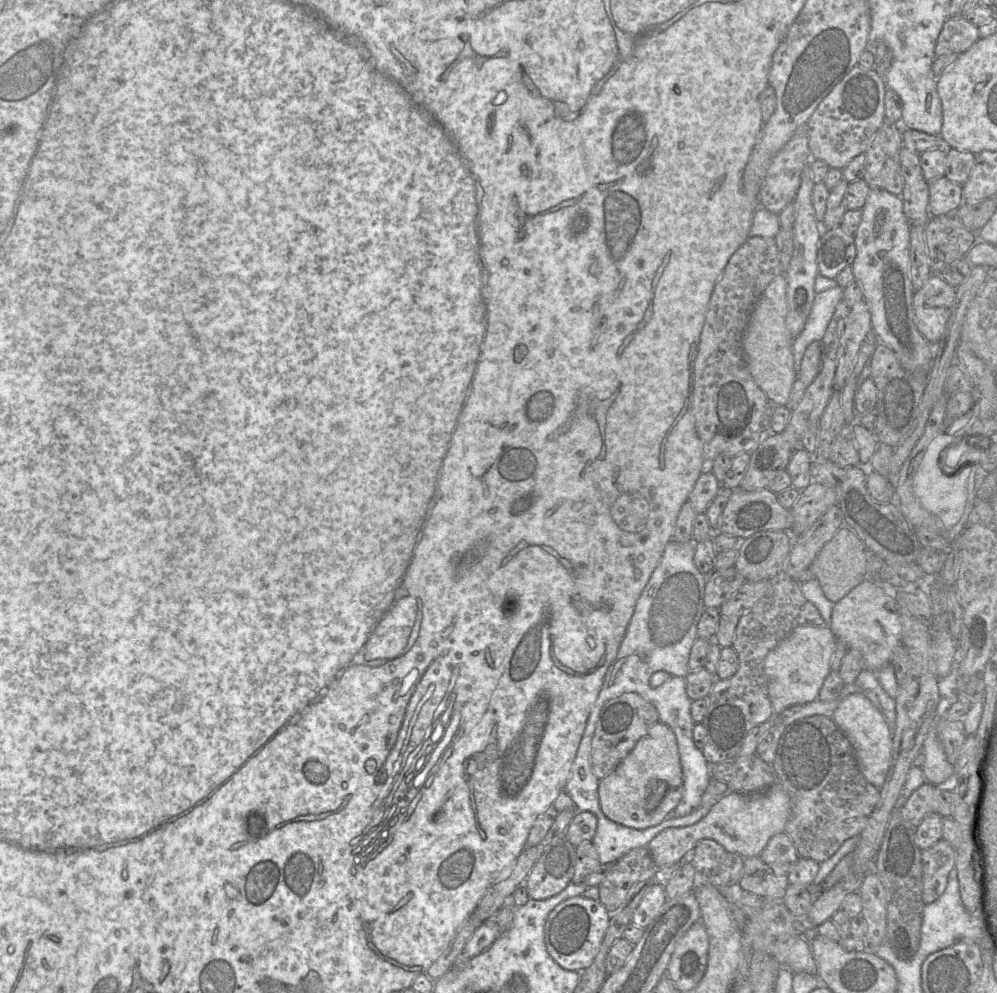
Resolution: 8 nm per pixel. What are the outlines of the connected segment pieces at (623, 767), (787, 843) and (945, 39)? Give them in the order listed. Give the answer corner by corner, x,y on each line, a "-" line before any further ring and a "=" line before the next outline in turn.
656,722
621,763
598,786
603,814
615,823
635,829
655,826
669,817
683,795
683,775
676,736
669,726
=
785,831
774,835
759,856
775,873
784,874
788,874
799,859
797,850
=
965,17
948,18
937,38
935,56
964,53
980,38
978,28

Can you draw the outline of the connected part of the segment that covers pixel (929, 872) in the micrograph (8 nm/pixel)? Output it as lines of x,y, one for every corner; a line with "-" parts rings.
944,839
921,850
922,899
925,905
938,899
946,889
948,875
955,866
955,859
955,849

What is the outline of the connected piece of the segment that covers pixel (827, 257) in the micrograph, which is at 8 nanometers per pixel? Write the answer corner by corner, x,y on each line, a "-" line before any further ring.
841,225
831,229
823,229
817,254
818,274
835,279
840,271
852,265
855,257
856,245
854,235
845,232

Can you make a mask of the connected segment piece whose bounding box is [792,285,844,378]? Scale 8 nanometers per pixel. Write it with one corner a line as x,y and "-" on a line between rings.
837,285
828,290
816,293
805,326
792,343
797,378
805,350
812,342
823,339
838,303
843,300
843,292
844,288

